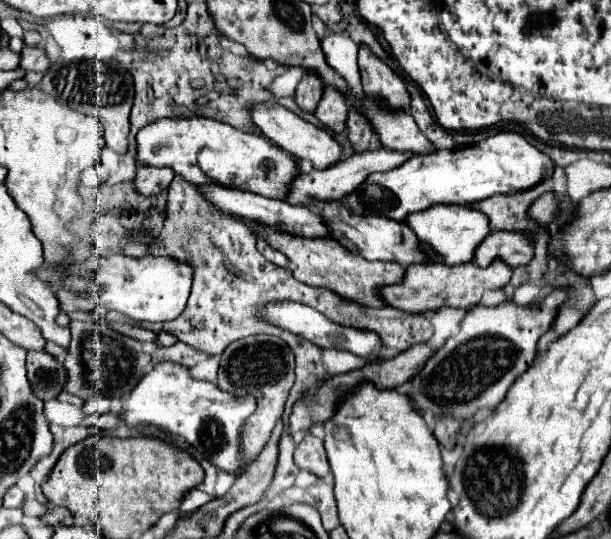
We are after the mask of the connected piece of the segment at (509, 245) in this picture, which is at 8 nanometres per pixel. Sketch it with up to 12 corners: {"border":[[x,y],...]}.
{"border":[[490,232],[474,262],[502,258],[524,266],[534,254],[532,232]]}

